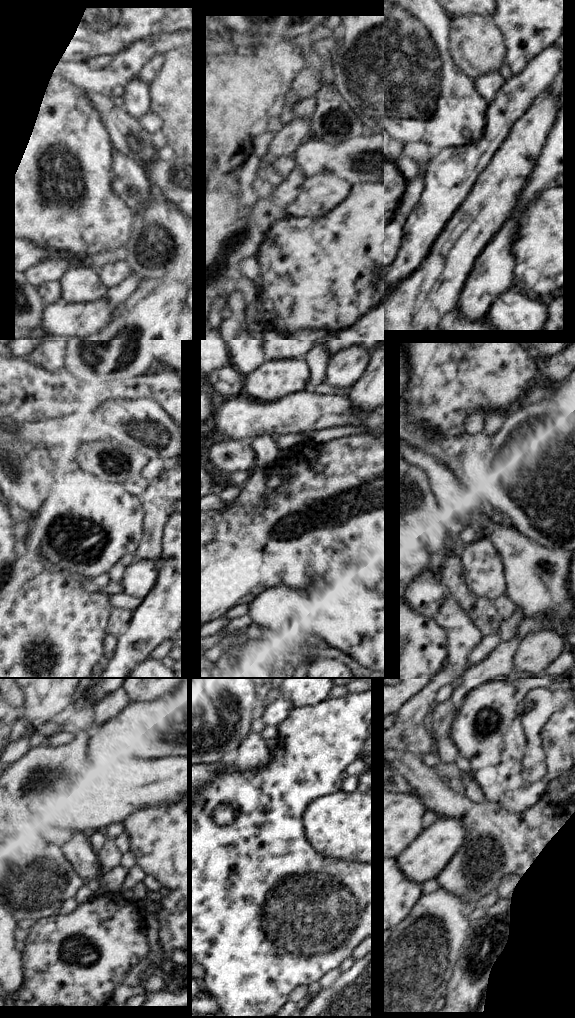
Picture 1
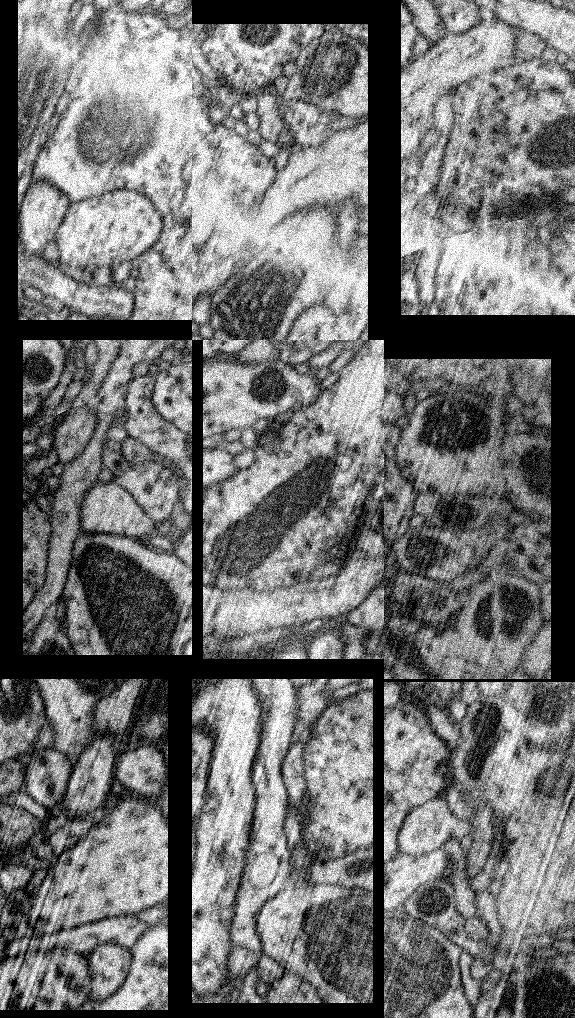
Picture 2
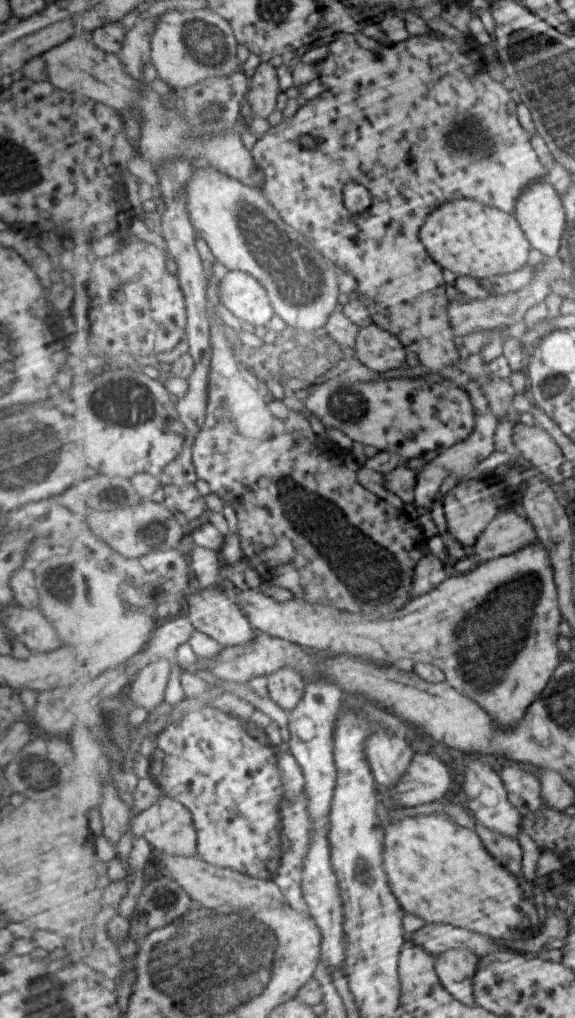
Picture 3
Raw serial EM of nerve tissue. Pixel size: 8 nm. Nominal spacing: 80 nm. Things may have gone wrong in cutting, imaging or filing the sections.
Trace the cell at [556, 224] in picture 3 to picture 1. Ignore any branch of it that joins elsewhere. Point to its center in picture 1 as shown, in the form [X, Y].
[426, 857]

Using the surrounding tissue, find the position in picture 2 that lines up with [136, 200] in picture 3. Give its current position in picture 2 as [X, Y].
[429, 177]

